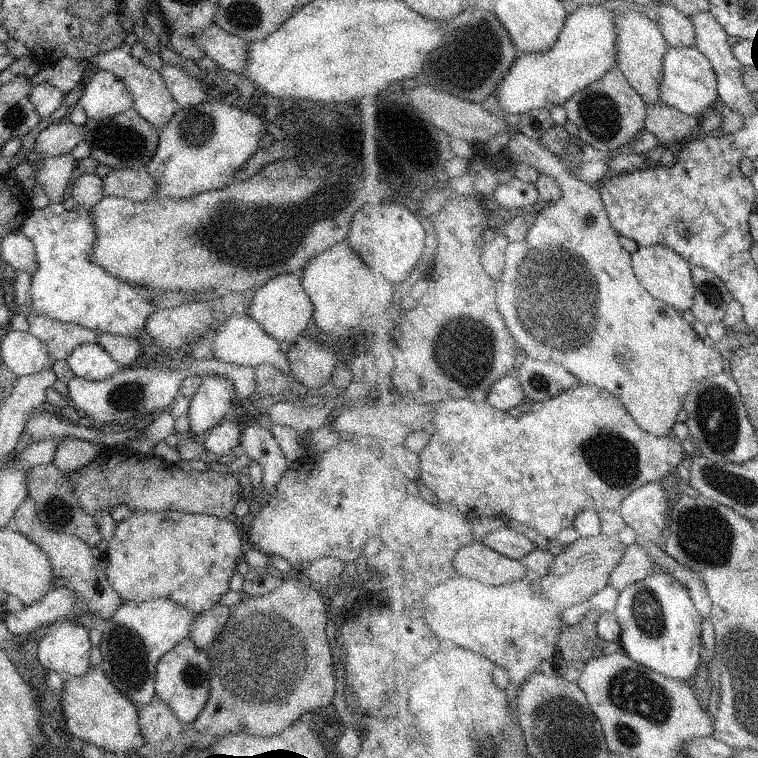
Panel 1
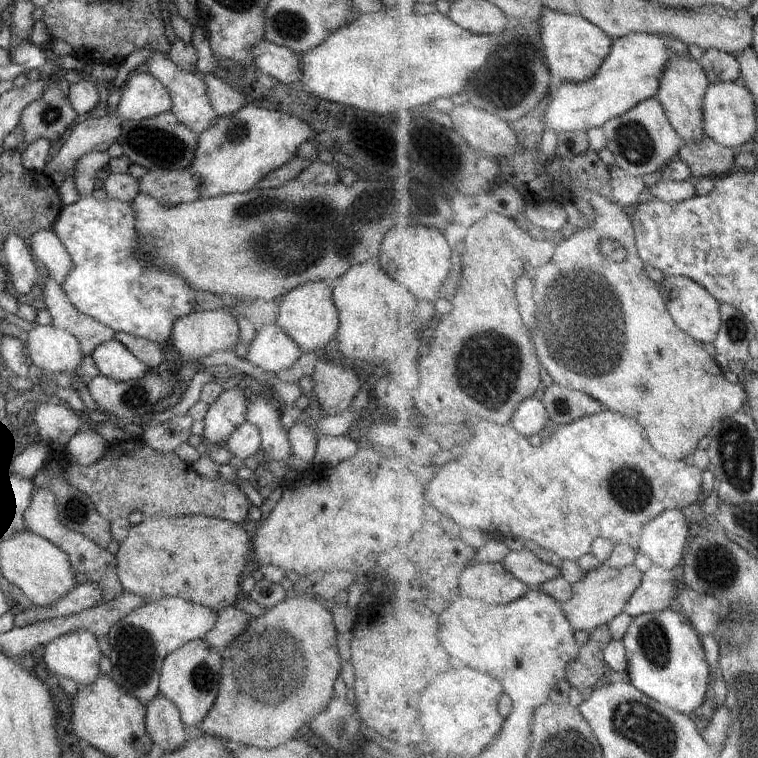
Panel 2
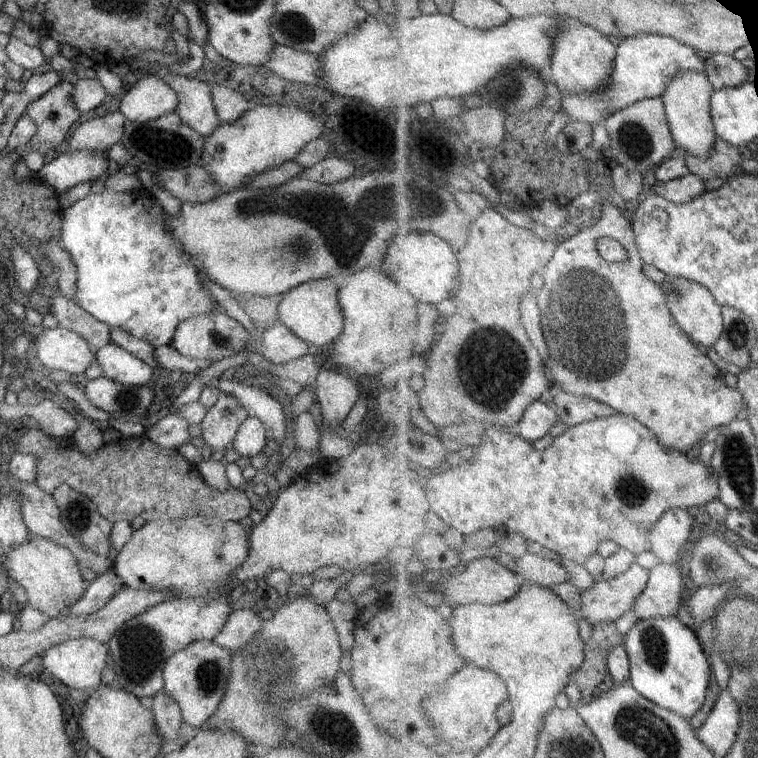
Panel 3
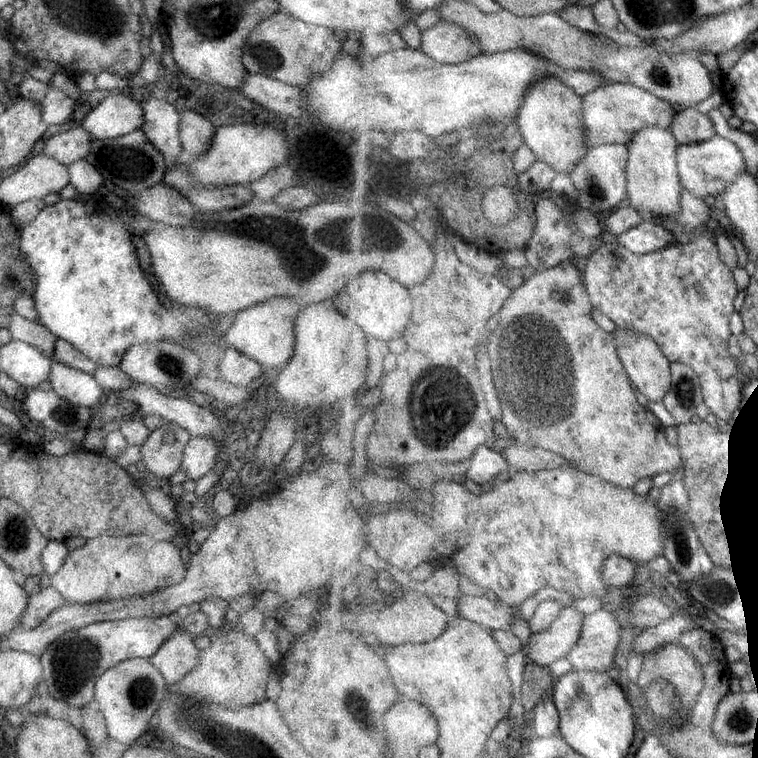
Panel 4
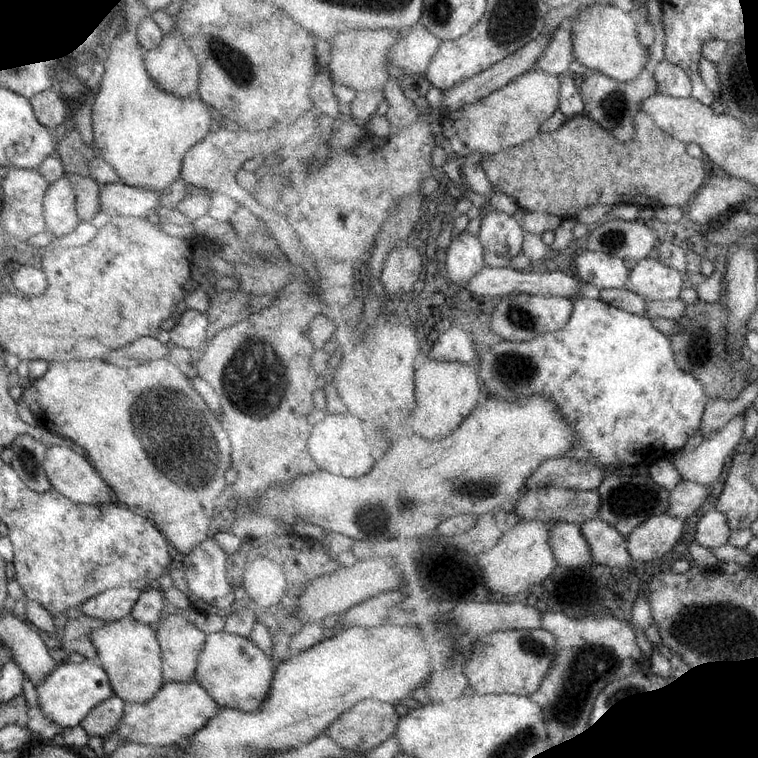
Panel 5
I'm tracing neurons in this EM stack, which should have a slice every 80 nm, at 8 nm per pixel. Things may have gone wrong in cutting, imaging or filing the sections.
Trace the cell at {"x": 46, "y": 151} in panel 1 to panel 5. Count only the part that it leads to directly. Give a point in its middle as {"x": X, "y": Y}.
{"x": 686, "y": 498}

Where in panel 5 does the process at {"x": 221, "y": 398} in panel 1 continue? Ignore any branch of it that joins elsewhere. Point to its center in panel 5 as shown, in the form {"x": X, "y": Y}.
{"x": 501, "y": 235}

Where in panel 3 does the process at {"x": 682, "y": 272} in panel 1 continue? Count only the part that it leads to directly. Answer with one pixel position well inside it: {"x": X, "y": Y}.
{"x": 695, "y": 308}

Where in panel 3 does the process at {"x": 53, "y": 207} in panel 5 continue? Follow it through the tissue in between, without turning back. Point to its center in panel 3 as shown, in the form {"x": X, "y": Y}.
{"x": 609, "y": 600}

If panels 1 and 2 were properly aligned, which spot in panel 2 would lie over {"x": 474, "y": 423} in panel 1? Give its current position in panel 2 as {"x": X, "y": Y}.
{"x": 491, "y": 442}

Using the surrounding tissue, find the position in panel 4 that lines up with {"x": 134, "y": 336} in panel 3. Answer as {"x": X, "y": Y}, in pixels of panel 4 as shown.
{"x": 81, "y": 352}

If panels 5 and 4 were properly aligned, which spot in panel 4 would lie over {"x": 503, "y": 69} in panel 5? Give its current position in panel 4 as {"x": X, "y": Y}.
{"x": 108, "y": 613}

